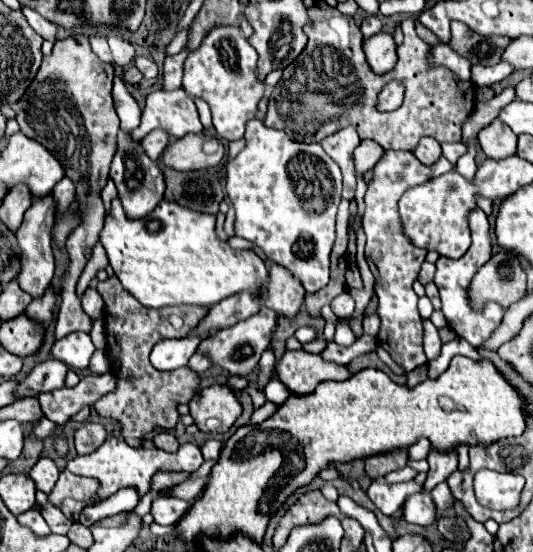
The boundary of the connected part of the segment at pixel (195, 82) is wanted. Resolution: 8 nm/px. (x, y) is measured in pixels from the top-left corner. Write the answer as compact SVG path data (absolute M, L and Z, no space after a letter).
M239 24L213 26L201 46L197 50L189 50L183 68L183 90L209 104L219 138L243 138L245 124L255 118L257 106L265 96L265 82L257 78L257 50L241 34Z

